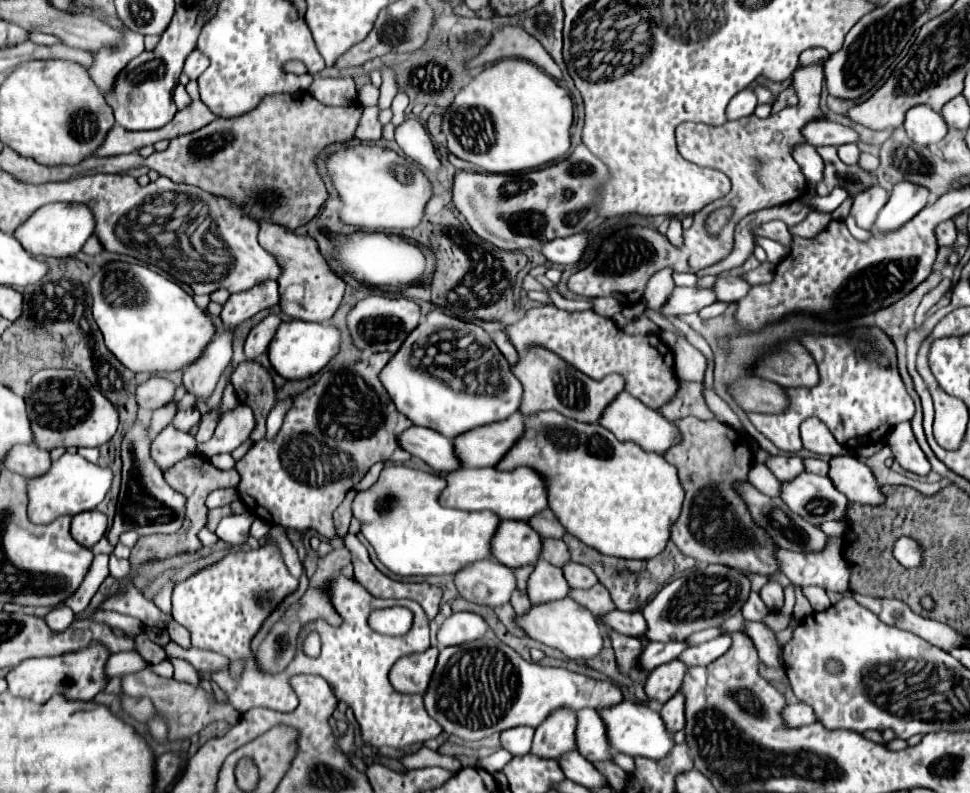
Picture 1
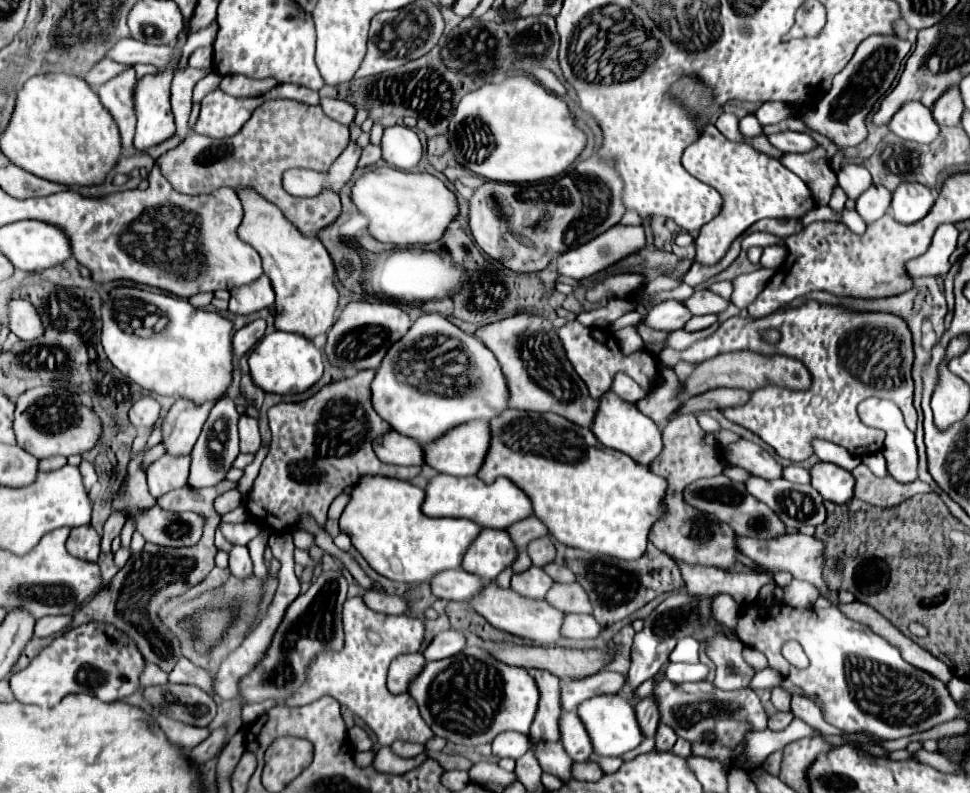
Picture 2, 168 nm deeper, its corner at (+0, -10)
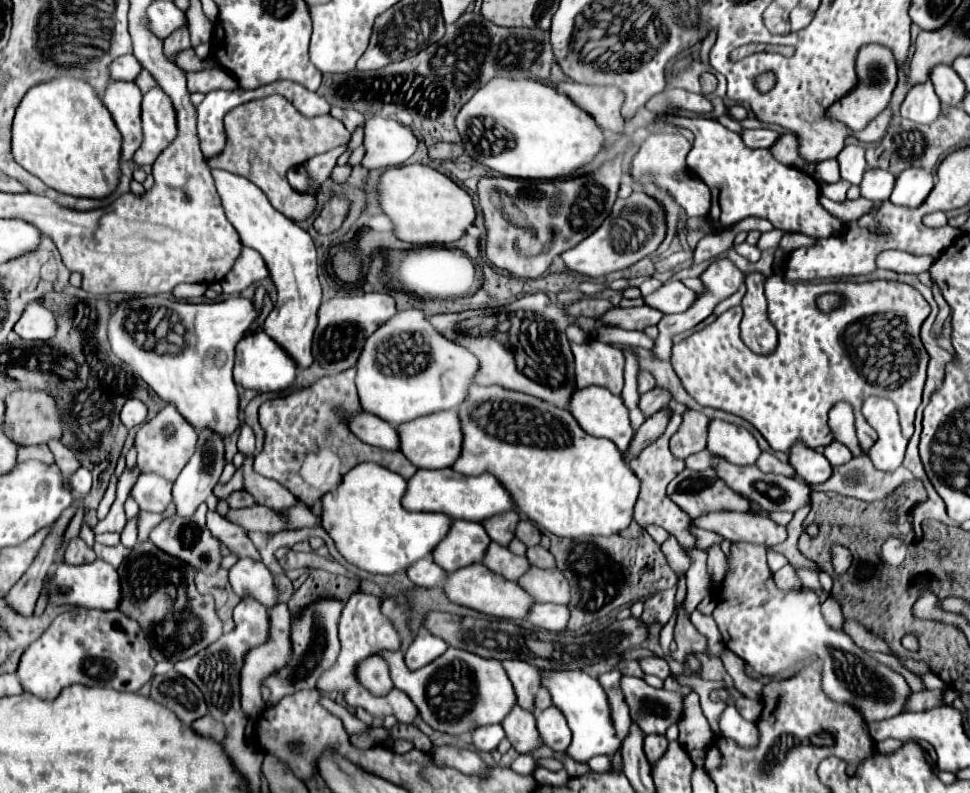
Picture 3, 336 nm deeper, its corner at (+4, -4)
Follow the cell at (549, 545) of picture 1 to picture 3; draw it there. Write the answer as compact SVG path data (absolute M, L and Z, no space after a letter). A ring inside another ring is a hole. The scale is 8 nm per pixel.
M523 518L521 522L519 522L519 526L517 526L517 530L515 530L515 536L529 548L529 546L537 546L539 542L541 542L541 532L539 532L539 528L533 524L533 522L529 522L527 518Z

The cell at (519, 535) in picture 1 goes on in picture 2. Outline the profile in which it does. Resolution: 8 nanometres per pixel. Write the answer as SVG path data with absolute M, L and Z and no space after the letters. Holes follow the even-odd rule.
M481 530L463 554L461 568L483 578L495 580L501 570L515 562L515 546L505 530Z

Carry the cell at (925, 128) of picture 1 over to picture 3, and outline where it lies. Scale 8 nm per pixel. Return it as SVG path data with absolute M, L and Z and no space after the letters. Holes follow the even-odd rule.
M931 82L913 86L899 106L899 116L913 120L917 124L935 122L939 112L941 112L941 104L939 104L939 98L933 92Z

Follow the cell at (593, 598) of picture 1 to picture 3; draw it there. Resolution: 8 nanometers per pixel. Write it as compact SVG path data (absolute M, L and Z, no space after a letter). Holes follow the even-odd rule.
M531 566L531 570L519 580L519 584L535 598L535 602L553 602L553 604L567 604L569 600L569 584L559 568L541 570Z

